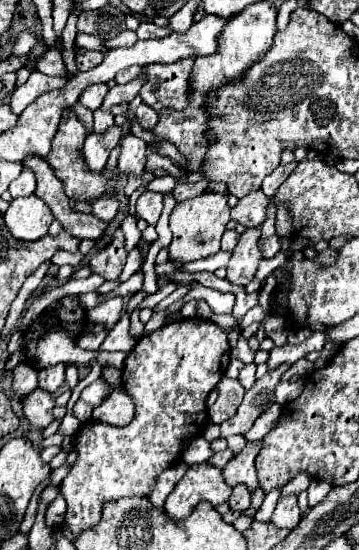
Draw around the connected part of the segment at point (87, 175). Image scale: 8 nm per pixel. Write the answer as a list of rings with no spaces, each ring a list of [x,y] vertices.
[[[70,107],[66,108],[64,112],[62,112],[60,124],[58,126],[58,130],[52,140],[52,154],[48,154],[48,162],[50,162],[50,166],[54,168],[54,172],[56,172],[56,176],[64,182],[64,190],[66,190],[66,196],[68,198],[74,198],[74,200],[92,200],[92,198],[98,198],[102,192],[106,192],[108,190],[108,174],[94,174],[94,172],[90,172],[88,170],[88,166],[86,166],[86,162],[82,160],[76,160],[76,150],[78,148],[82,148],[82,142],[84,142],[84,138],[86,138],[86,130],[84,130],[84,126],[78,122],[78,118],[74,112],[70,110]]]

